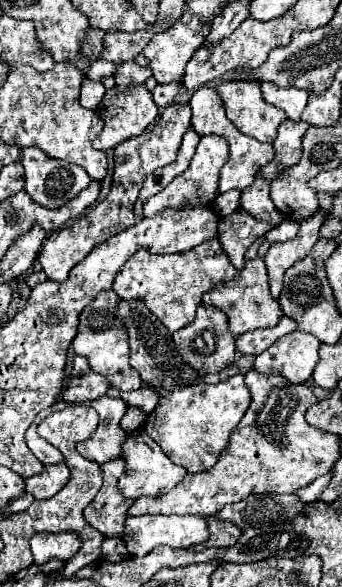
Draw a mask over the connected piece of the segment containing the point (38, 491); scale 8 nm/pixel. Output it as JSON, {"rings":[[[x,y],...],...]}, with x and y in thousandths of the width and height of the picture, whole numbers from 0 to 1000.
{"rings":[[[196,790],[132,794],[120,807],[96,814],[73,814],[73,835],[102,845],[102,852],[132,852],[161,845],[202,818]]]}

